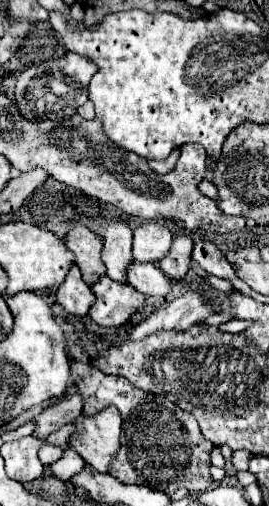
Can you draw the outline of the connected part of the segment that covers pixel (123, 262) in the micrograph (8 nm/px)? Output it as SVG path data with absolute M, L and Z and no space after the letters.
M111 221L105 227L103 263L107 267L107 277L111 277L113 281L127 281L125 271L127 265L133 261L131 239L133 239L133 231L127 223Z

